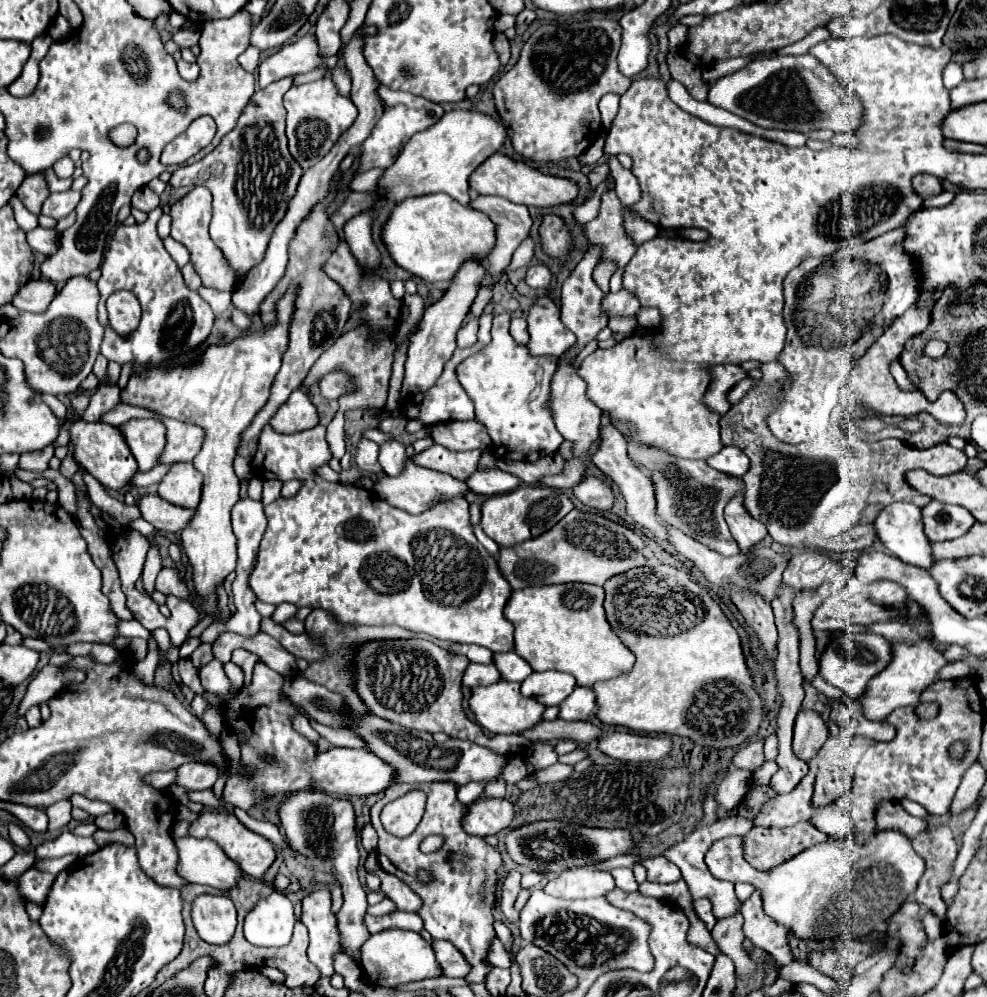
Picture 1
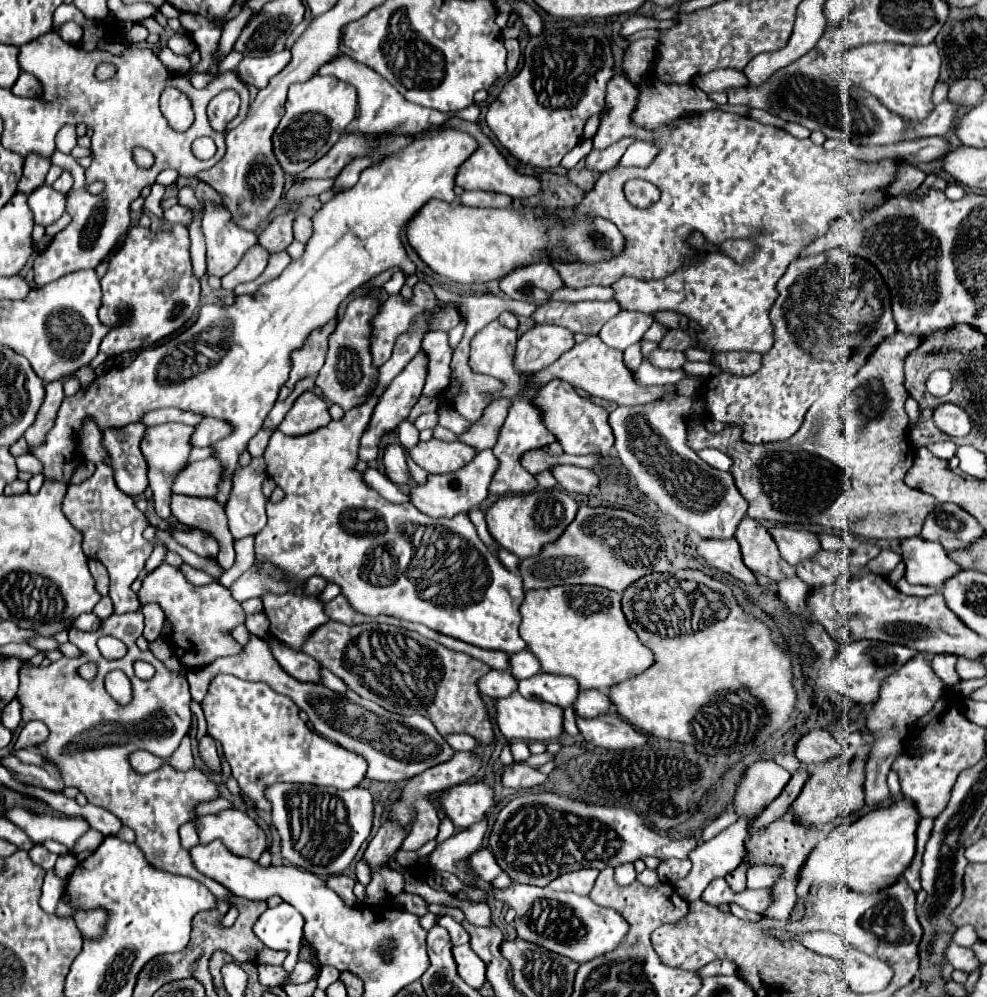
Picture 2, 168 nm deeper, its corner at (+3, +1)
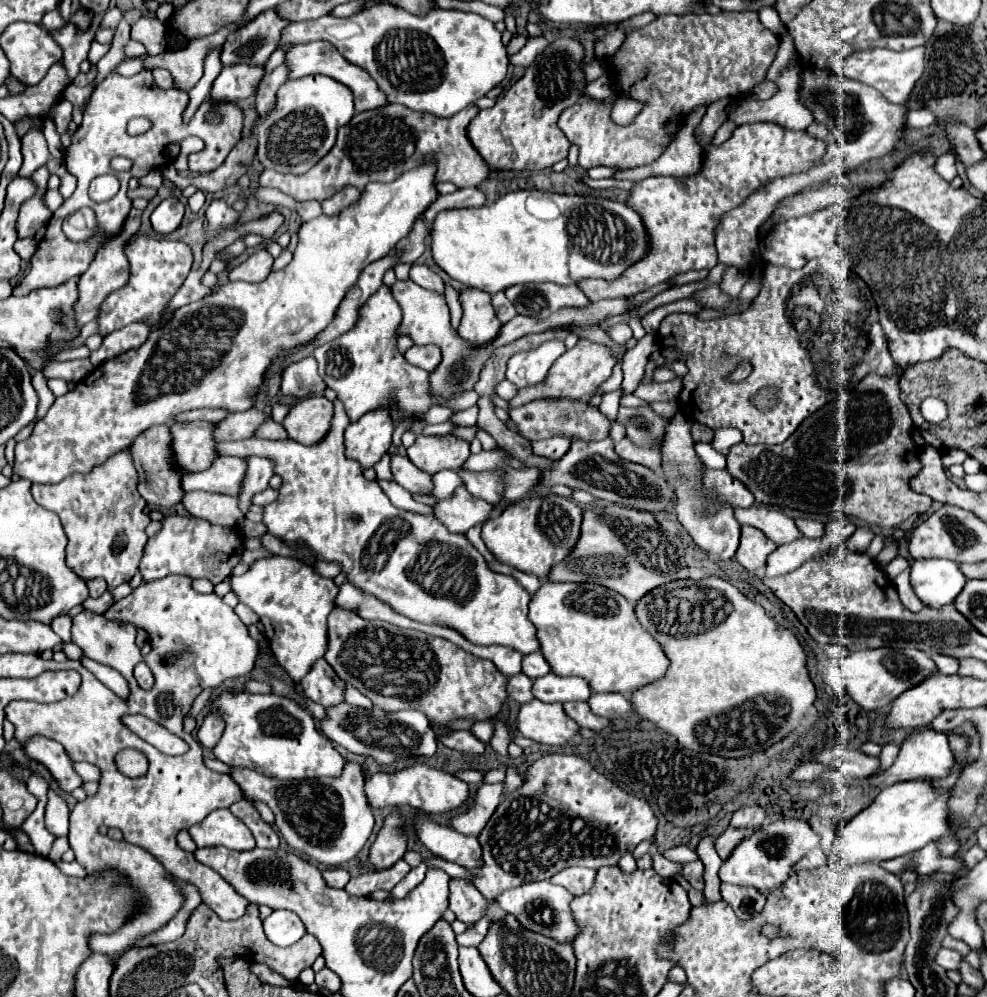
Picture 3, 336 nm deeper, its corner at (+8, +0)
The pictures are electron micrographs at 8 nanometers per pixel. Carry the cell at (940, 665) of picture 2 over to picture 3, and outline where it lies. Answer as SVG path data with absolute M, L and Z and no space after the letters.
M932 654L932 660L934 660L936 670L938 670L940 674L956 674L956 670L958 670L958 660L956 660L956 658Z

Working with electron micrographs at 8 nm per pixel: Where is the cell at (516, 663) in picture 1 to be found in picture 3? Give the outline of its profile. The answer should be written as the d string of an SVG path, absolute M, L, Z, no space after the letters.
M532 652L532 654L526 654L522 658L522 674L530 676L532 680L536 680L548 672L550 672L550 666L540 652Z

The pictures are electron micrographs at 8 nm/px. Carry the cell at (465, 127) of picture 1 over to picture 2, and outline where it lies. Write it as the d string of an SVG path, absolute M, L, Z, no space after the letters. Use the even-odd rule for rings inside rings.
M445 129L445 131L435 131L431 135L419 137L401 153L385 159L379 165L367 167L353 189L341 191L311 217L313 233L305 247L303 257L299 261L289 263L289 267L277 279L263 283L253 295L239 295L235 303L229 307L201 305L199 317L191 327L187 327L185 331L181 331L179 335L175 335L173 339L157 347L141 349L127 367L115 365L107 373L97 377L93 383L89 383L87 389L77 391L73 397L65 397L57 411L55 423L45 437L45 443L41 443L39 447L29 447L29 453L43 463L43 477L51 481L69 483L71 475L83 461L77 441L79 441L79 431L87 419L95 421L95 425L103 433L107 429L119 429L129 423L137 423L149 411L155 411L161 407L177 407L183 411L199 411L205 417L231 421L233 435L213 445L215 457L221 459L225 467L225 479L221 481L219 493L215 499L219 503L227 503L229 489L231 489L231 475L239 465L239 455L247 447L249 439L263 427L265 415L271 411L273 403L277 401L277 393L289 375L291 353L305 345L305 339L311 335L311 331L323 327L323 323L329 323L333 317L337 317L337 309L345 301L345 297L353 289L369 281L371 277L391 267L400 267L406 277L415 273L416 267L407 257L401 235L405 233L415 213L427 201L431 199L441 199L447 203L455 201L453 185L455 185L457 169L475 149L477 149L477 143L473 141L471 135L455 129ZM185 369L205 369L205 371L195 371L195 375L189 377L187 375L189 371Z

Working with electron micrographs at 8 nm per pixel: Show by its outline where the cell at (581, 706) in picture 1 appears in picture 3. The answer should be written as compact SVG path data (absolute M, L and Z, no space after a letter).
M592 694L588 698L588 706L594 714L606 716L606 718L620 718L624 712L632 710L630 700L626 694Z

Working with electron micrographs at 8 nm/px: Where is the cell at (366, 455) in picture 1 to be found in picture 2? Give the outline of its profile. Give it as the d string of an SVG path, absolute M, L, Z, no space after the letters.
M389 445L383 455L383 467L387 477L397 485L413 485L413 479L409 479L405 449L401 445Z

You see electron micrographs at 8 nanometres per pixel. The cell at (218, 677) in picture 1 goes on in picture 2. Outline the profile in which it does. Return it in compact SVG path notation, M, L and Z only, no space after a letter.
M217 675L201 703L207 719L207 733L221 743L233 777L261 811L271 811L265 801L265 787L277 781L333 785L351 789L361 785L367 763L363 757L345 751L341 745L317 735L299 717L299 707L285 695L275 693L267 683L251 683L233 675Z

